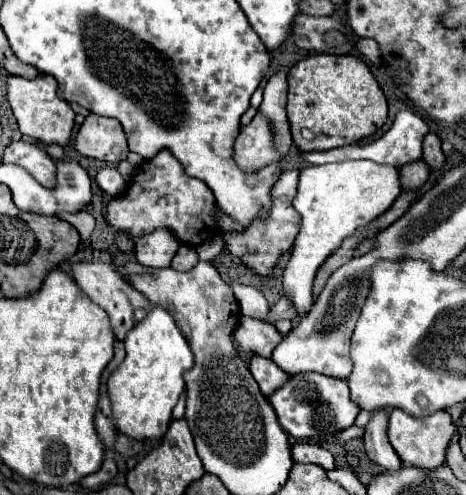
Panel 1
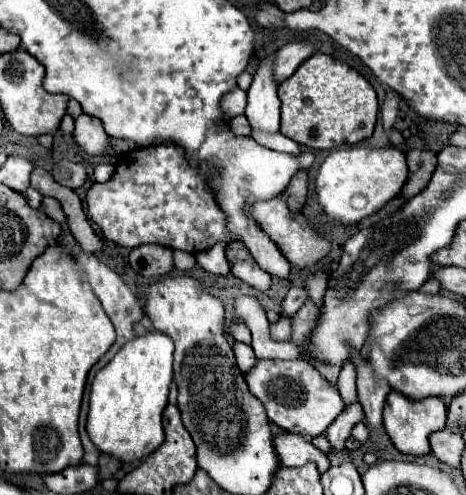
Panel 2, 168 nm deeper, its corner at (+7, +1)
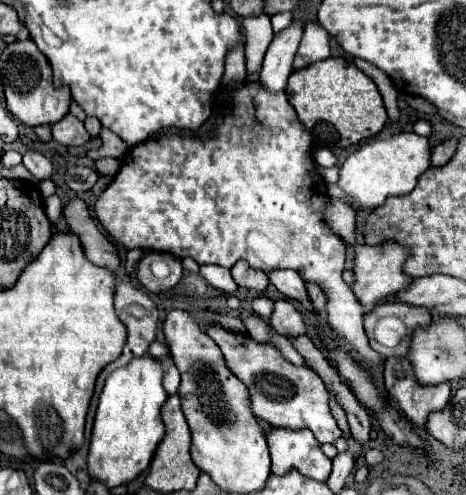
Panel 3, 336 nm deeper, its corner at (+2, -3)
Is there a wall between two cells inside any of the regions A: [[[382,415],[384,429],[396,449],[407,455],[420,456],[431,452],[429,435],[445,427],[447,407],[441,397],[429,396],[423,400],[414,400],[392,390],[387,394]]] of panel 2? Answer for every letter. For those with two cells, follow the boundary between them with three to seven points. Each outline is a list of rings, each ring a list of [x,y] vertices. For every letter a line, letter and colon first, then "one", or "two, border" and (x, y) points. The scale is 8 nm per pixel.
A: one

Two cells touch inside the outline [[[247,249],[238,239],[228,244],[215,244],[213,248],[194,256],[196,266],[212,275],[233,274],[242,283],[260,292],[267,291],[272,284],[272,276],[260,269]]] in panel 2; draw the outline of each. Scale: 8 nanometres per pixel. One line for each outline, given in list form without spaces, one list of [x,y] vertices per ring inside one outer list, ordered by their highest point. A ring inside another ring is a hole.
[[[238,239],[226,244],[225,256],[230,274],[260,292],[267,291],[272,284],[272,276],[260,269],[247,249]]]
[[[215,244],[215,246],[207,251],[201,251],[195,255],[196,266],[217,276],[226,276],[230,274],[230,265],[228,265],[225,256],[226,244]]]

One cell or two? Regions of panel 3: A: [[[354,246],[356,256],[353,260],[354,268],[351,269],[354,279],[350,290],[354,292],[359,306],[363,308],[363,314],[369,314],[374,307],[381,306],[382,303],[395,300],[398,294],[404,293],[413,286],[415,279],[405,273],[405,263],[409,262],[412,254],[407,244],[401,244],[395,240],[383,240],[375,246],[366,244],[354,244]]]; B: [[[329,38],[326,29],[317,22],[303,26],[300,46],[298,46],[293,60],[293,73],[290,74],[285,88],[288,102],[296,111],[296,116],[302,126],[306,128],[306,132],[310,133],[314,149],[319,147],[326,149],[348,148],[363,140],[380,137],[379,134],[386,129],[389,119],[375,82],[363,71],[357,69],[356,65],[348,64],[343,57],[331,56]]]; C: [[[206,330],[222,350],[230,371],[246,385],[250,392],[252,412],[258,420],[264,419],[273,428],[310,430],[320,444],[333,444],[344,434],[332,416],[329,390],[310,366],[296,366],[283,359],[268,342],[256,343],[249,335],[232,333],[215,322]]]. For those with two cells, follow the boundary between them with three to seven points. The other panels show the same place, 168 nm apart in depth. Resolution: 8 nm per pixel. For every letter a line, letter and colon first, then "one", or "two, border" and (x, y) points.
A: one
B: two, border (330, 56), (311, 63), (293, 71)
C: one

